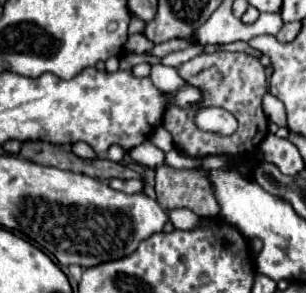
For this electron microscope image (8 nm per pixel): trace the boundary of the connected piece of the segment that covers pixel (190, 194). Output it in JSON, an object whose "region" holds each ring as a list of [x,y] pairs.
{"region":[[[169,171],[165,183],[157,183],[157,201],[167,211],[185,207],[199,217],[217,217],[221,209],[205,171]]]}

